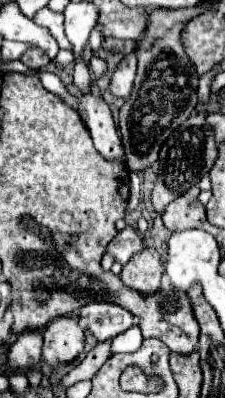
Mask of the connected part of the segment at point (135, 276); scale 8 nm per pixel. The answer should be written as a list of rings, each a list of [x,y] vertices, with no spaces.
[[[147,247],[137,253],[123,266],[119,278],[129,288],[135,288],[144,295],[152,294],[161,287],[161,279],[165,272],[161,256],[154,247]]]

